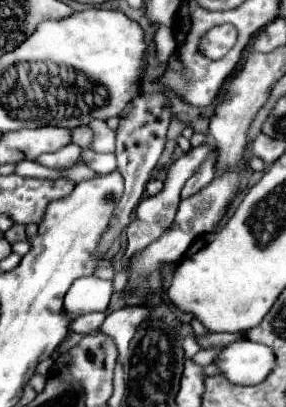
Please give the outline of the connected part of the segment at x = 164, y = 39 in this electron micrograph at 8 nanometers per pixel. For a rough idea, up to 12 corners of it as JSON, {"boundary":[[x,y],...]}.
{"boundary":[[171,27],[157,29],[157,59],[167,63],[177,49]]}

